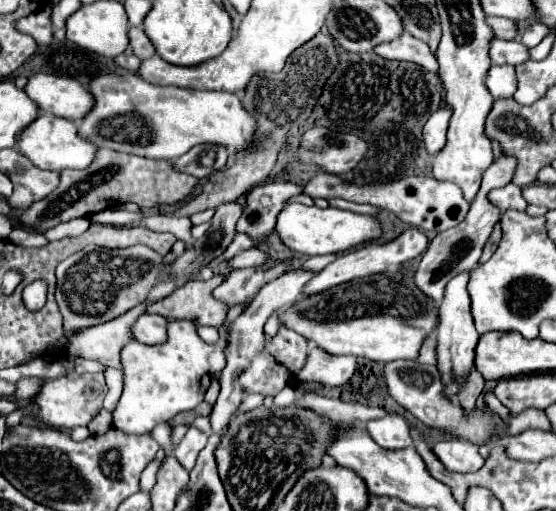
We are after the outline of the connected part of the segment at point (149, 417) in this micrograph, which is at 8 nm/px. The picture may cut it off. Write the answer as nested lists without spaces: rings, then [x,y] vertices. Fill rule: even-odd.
[[[172,320],[168,324],[168,342],[146,346],[130,342],[122,350],[124,392],[114,410],[114,428],[126,434],[148,434],[160,422],[170,420],[180,412],[194,410],[202,400],[210,382],[220,378],[226,358],[220,344],[206,344],[192,322]]]

